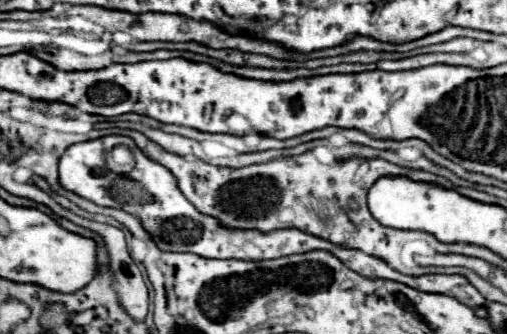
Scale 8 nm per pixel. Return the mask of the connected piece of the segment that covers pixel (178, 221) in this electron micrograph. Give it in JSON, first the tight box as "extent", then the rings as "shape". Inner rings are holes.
{"extent":[59,135,485,309],"shape":[[[107,135],[101,139],[71,145],[59,159],[59,183],[67,191],[73,191],[101,207],[117,207],[127,213],[137,213],[141,217],[143,227],[153,235],[155,243],[163,251],[187,251],[187,253],[195,253],[201,257],[215,257],[215,259],[261,261],[261,259],[275,259],[275,257],[283,257],[291,253],[323,249],[339,257],[349,269],[357,271],[363,277],[393,279],[409,287],[415,287],[419,291],[443,293],[443,295],[455,297],[457,301],[461,301],[463,305],[469,305],[471,309],[481,307],[485,303],[481,293],[463,275],[409,277],[395,269],[389,269],[389,265],[385,265],[385,261],[381,261],[379,257],[369,257],[367,253],[361,253],[359,249],[345,249],[343,245],[333,245],[331,241],[313,237],[311,233],[301,233],[301,229],[273,229],[273,233],[257,233],[257,229],[225,229],[221,221],[217,221],[217,217],[209,217],[197,211],[181,193],[173,173],[169,173],[169,169],[165,169],[161,163],[155,163],[149,157],[145,157],[143,151],[137,149],[135,141],[125,135]],[[115,145],[127,145],[135,155],[135,167],[127,175],[113,173],[105,165],[105,153],[113,149]]]}

